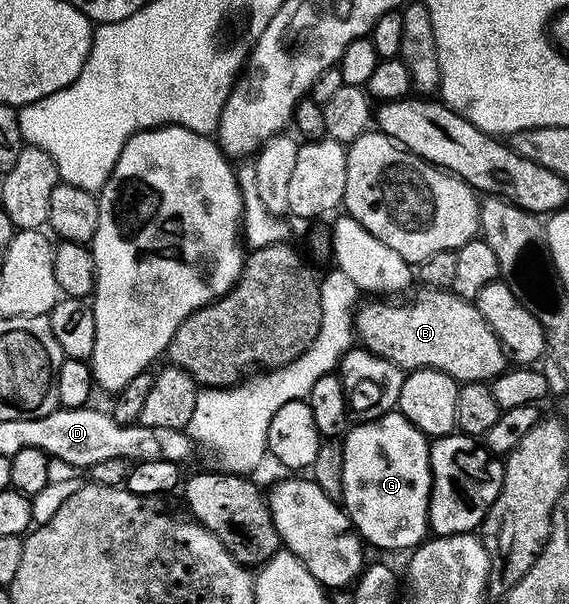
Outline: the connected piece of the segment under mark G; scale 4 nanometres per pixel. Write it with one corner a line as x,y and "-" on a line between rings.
394,409
378,419
365,419
344,432
343,449
343,493
340,502
345,514
354,525
358,535
366,544
381,551
412,552
425,542
430,534
428,521
429,495
432,493
432,469
429,464
430,440
407,417

